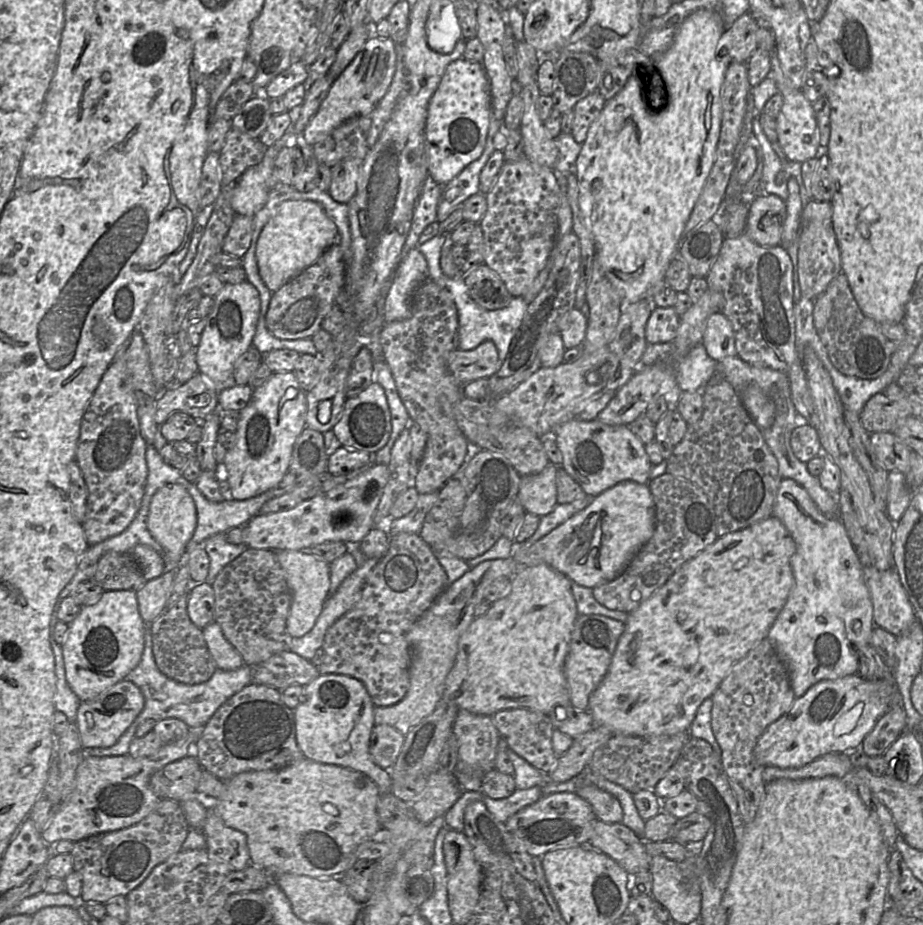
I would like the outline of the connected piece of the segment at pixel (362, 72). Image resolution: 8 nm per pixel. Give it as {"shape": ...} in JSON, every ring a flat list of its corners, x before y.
{"shape":[[372,34,363,49,334,80,326,98,303,131,304,140,314,146,345,121,356,116,369,116,392,83,396,71,396,59,397,44,390,37,380,38]]}

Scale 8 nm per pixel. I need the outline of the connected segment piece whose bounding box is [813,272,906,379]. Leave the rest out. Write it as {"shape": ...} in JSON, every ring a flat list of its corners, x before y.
{"shape":[[841,272,814,299,813,322,834,367,844,375,861,379,881,376,890,363,891,355,906,337,902,322,887,324,866,316,854,299,848,280]]}

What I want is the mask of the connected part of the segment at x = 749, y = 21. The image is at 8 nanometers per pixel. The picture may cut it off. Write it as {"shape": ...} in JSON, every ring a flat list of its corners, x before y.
{"shape":[[744,13,727,27,718,41,716,52,728,55,731,62,746,63,758,47,756,33,760,28,751,13]]}

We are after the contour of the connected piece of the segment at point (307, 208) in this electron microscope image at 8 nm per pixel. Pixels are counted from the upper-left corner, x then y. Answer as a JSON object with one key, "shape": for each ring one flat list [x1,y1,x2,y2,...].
{"shape":[[287,200,263,228,256,248,259,275,272,292,314,264,334,244,338,228,320,204,310,200]]}

